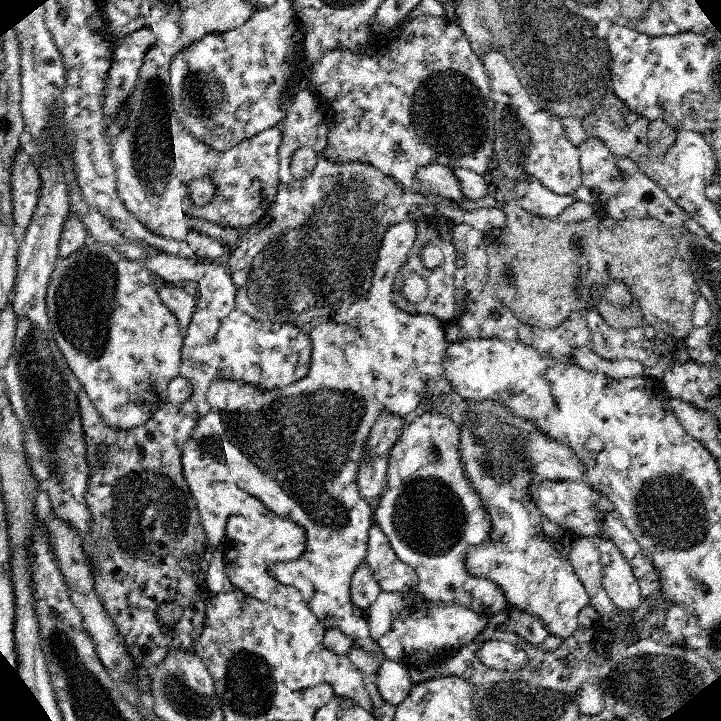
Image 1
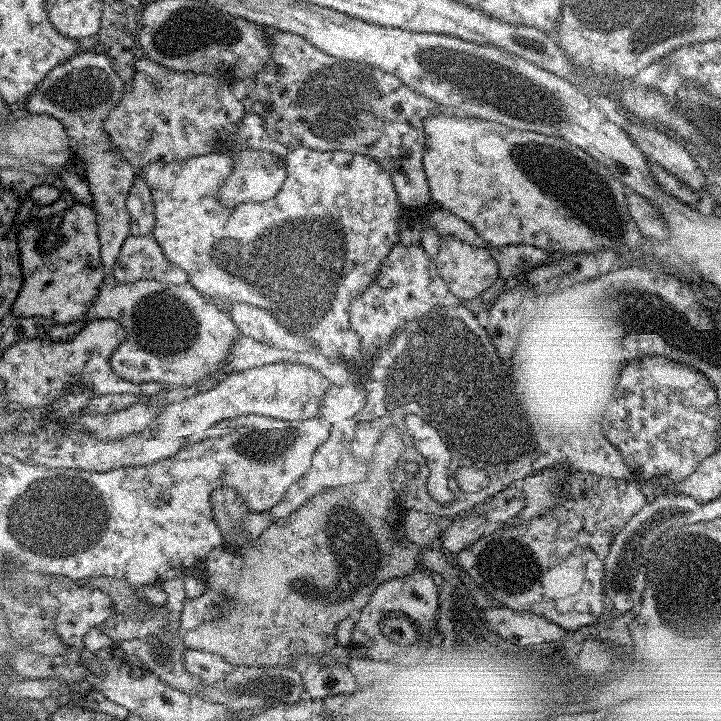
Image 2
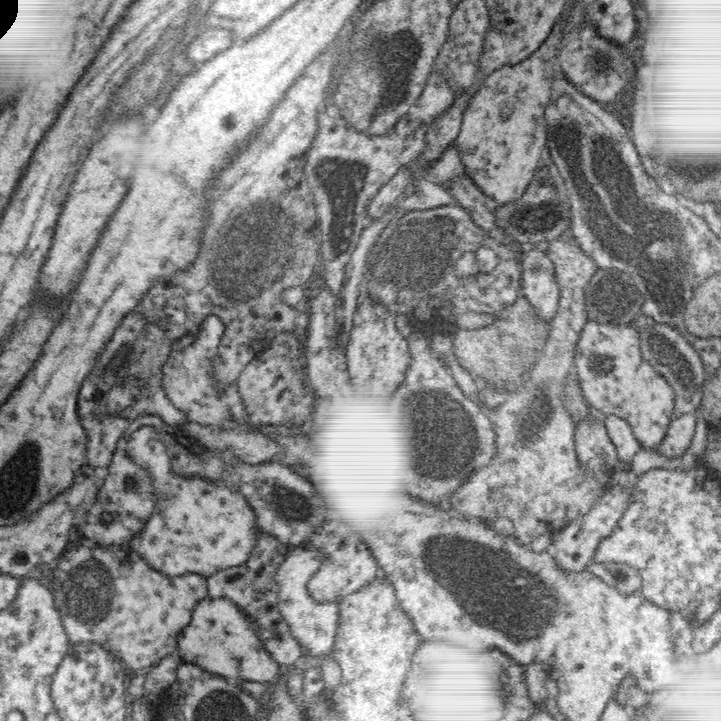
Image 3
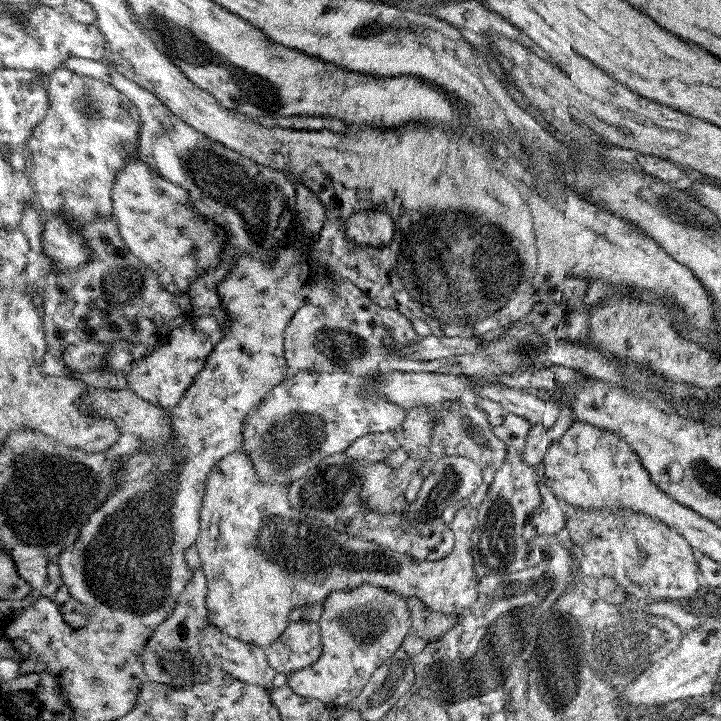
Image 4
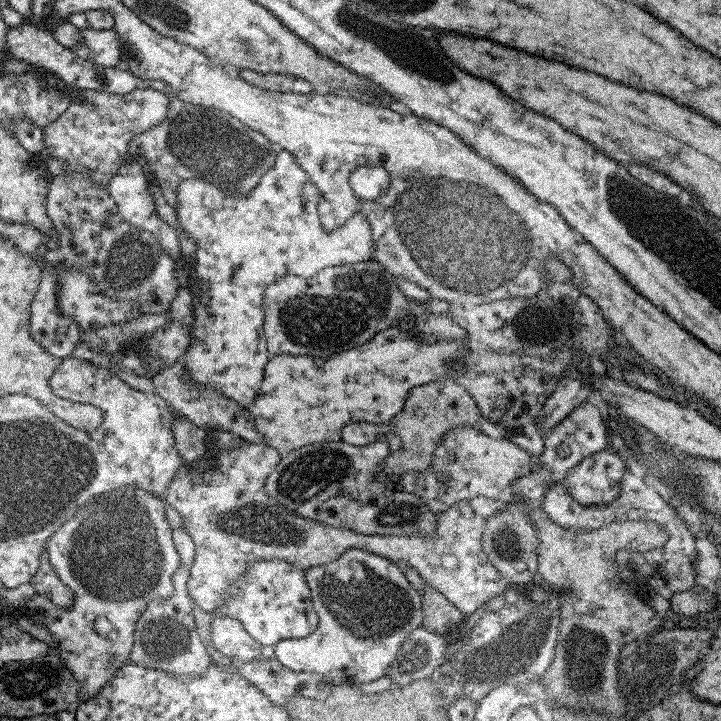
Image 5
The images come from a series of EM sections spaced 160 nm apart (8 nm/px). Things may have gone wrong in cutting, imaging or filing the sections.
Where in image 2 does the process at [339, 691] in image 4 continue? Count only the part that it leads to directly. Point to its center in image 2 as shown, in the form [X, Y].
[416, 595]

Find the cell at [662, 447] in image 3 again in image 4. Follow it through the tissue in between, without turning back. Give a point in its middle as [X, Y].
[297, 714]

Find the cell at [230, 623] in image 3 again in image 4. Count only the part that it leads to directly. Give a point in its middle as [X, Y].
[67, 247]

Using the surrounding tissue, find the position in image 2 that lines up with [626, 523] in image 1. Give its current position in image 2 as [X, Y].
[75, 473]

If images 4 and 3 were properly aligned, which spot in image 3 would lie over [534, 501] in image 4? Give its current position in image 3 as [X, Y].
[502, 181]

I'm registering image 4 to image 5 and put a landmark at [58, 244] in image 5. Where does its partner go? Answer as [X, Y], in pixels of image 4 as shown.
[51, 256]

